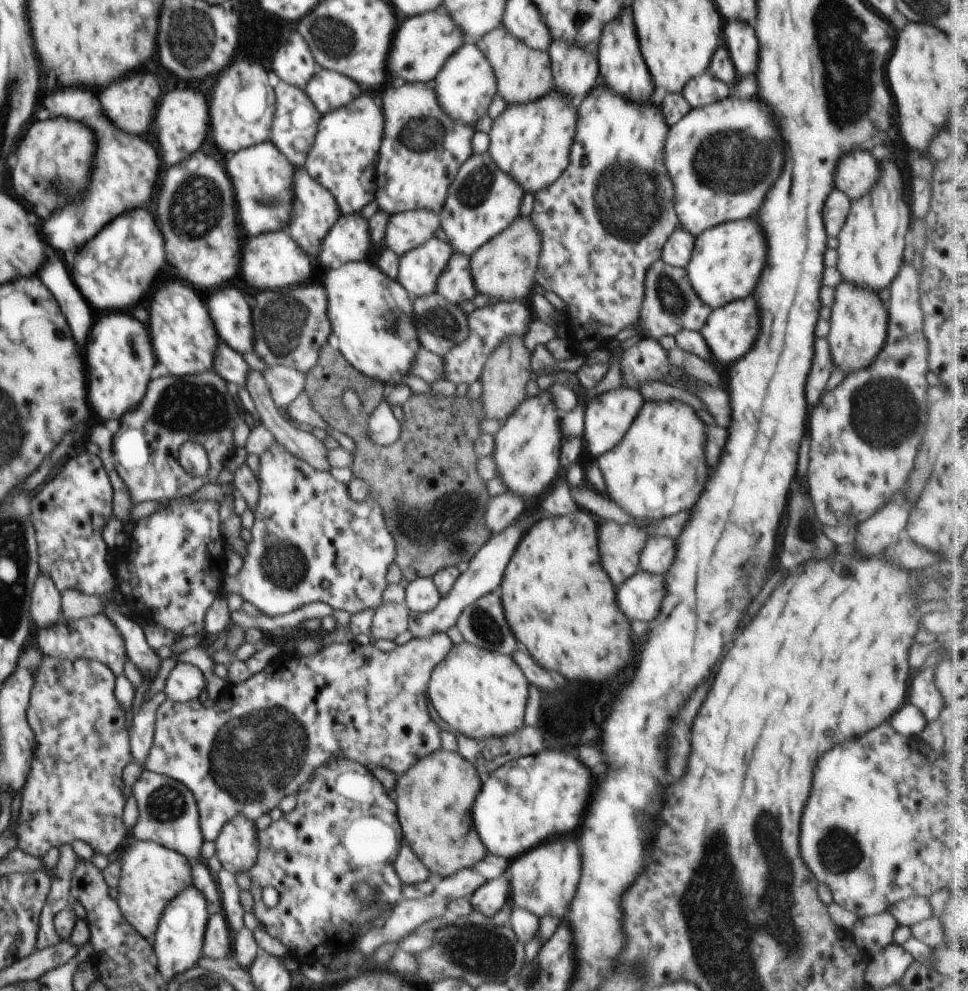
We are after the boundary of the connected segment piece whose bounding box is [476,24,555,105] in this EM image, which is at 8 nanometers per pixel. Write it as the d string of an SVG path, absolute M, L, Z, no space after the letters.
M502 24L487 32L476 42L480 52L488 59L497 80L497 94L506 104L527 103L548 94L555 88L548 51L541 51L524 44Z

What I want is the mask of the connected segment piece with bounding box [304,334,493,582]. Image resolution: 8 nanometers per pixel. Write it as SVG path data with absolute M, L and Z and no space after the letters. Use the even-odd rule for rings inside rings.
M334 334L329 336L329 340L322 345L320 352L318 352L318 360L316 364L308 370L305 377L304 391L308 395L308 399L312 403L314 411L316 411L324 421L326 421L330 427L343 432L347 436L351 437L356 448L356 452L353 456L353 465L350 467L353 471L353 476L364 479L370 485L370 497L375 501L378 501L380 506L383 508L383 513L389 528L389 531L395 538L395 546L397 550L397 558L394 562L398 564L402 572L403 581L409 582L416 580L420 577L433 577L439 570L445 569L446 567L457 566L460 562L469 562L470 559L478 552L479 548L482 548L483 544L486 544L487 540L493 535L493 532L489 529L489 526L485 523L485 510L487 509L488 503L492 498L486 489L487 481L482 480L481 476L477 473L477 462L478 456L475 451L475 442L480 436L480 421L485 418L483 410L483 400L481 397L477 399L470 399L467 395L464 396L439 396L434 397L433 395L428 396L425 394L414 394L412 393L402 405L404 420L401 424L400 438L390 446L377 445L369 436L369 418L370 415L376 410L376 407L386 398L387 387L379 380L371 379L361 372L358 372L341 354L338 346L336 346L338 340ZM347 389L353 389L360 397L362 408L359 414L353 415L348 411L345 404L342 402L343 391Z

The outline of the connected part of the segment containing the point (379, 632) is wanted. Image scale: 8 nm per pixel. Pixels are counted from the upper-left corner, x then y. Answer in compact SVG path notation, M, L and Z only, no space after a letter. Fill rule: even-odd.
M384 602L375 610L371 632L376 640L393 640L408 629L409 608L403 603Z

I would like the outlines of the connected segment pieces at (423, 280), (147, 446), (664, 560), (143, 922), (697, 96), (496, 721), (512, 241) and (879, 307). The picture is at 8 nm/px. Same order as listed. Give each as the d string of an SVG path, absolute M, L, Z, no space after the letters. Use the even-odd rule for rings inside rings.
M432 237L400 257L396 280L409 292L412 301L437 292L438 279L453 253L450 244Z
M212 370L198 376L178 376L176 378L174 375L167 375L149 382L148 390L141 404L123 416L119 430L113 436L114 466L128 487L134 504L138 505L146 500L167 502L180 497L190 497L204 484L218 480L229 451L234 449L235 426L238 422L242 422L240 402L230 400L230 408L234 408L234 412L232 410L228 412L226 394L228 394L226 380ZM188 441L201 444L209 456L209 470L201 476L189 473L179 463L179 448Z
M668 536L650 537L639 556L639 570L664 574L676 556L676 544Z
M154 841L125 842L114 857L121 858L121 879L117 903L124 918L146 939L157 931L161 916L169 902L184 889L193 886L191 862Z
M708 69L692 77L683 88L682 94L692 109L705 107L726 98L730 88L725 82L718 80Z
M464 639L434 668L427 694L434 713L466 736L503 737L524 726L528 680L518 664L508 655L480 648Z
M519 216L502 232L483 244L470 256L471 273L479 293L488 294L492 302L520 301L533 293L542 243L543 236L530 216Z
M840 281L836 285L836 298L830 318L830 352L835 366L842 368L848 376L851 372L866 368L885 345L889 323L889 312L877 292L862 288L850 281Z

